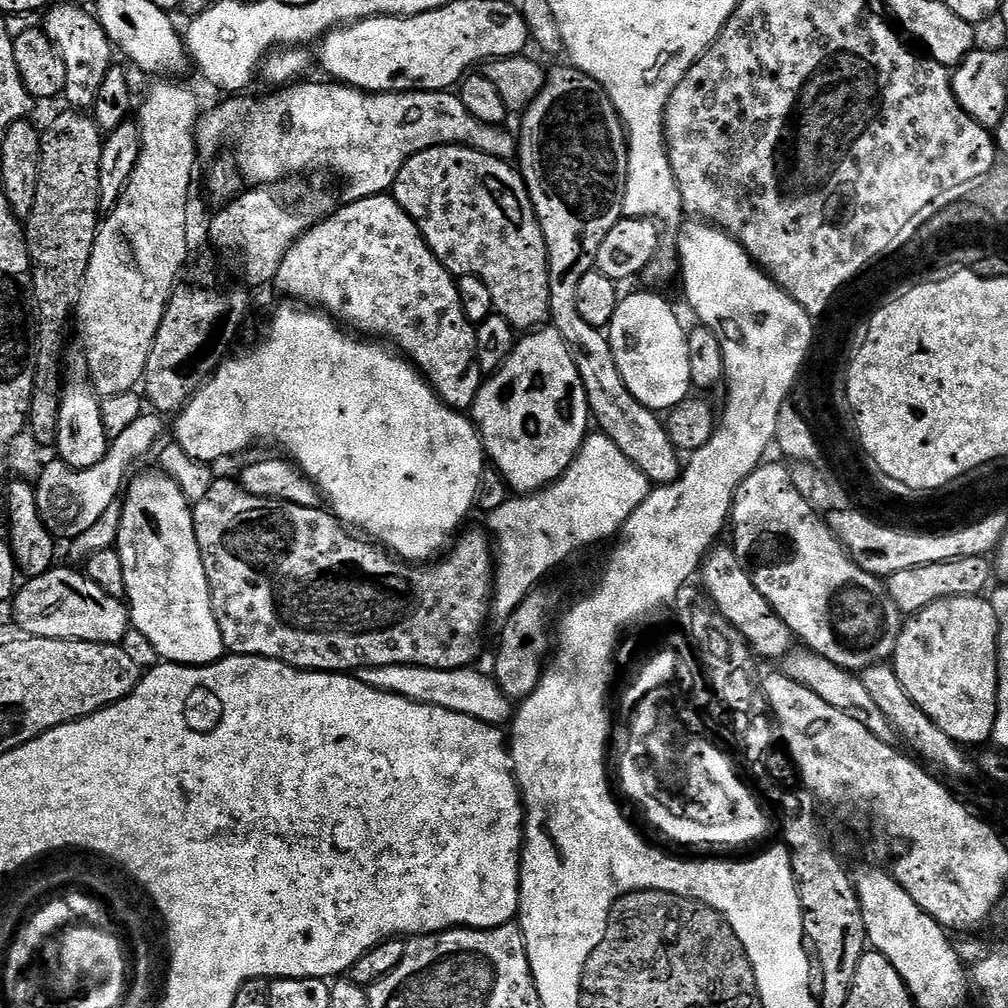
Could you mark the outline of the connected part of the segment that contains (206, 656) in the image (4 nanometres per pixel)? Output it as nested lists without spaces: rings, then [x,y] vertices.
[[[154,470],[127,481],[119,507],[120,525],[114,547],[122,560],[124,596],[131,627],[146,636],[161,661],[189,666],[216,663],[225,655],[226,649],[222,642],[222,630],[218,630],[218,622],[214,618],[206,566],[202,566],[202,554],[194,534],[190,501],[175,481],[164,472]]]

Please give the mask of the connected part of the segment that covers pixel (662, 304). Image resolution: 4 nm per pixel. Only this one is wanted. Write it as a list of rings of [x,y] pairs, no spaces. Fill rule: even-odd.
[[[648,291],[652,292],[632,292],[629,296],[627,293],[621,299],[606,335],[626,390],[630,390],[642,406],[664,414],[678,406],[678,402],[689,399],[693,391],[688,332],[680,325],[675,310],[656,293],[659,291]]]

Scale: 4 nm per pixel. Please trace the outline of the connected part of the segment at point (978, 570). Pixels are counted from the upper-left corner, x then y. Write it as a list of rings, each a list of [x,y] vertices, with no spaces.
[[[987,556],[978,558],[957,558],[950,562],[934,562],[930,566],[914,566],[914,570],[898,570],[898,574],[887,577],[886,587],[888,594],[896,609],[901,614],[915,614],[922,611],[926,606],[930,606],[939,600],[949,600],[950,598],[970,598],[981,595],[984,587],[994,580],[994,564]]]

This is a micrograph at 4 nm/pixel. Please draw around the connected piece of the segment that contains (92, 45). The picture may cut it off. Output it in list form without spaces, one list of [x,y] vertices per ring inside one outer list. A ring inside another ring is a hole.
[[[56,4],[43,13],[43,30],[54,42],[62,62],[66,66],[66,86],[62,93],[73,109],[92,110],[96,106],[98,86],[114,66],[114,49],[106,30],[91,11],[79,8],[76,4]]]

